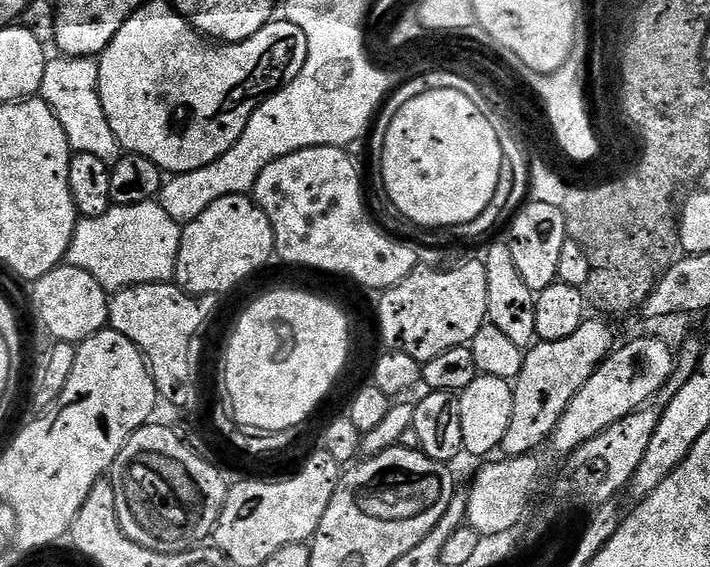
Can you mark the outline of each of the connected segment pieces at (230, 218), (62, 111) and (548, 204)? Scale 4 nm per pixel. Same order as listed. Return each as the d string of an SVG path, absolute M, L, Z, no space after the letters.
M251 195L218 198L198 218L183 225L176 259L175 283L193 296L216 296L236 288L268 259L273 259L276 235L270 218Z
M61 55L59 59L49 59L46 74L42 74L39 95L52 107L58 122L62 122L73 153L94 154L94 158L109 162L119 160L122 155L120 143L114 138L114 130L110 130L106 110L102 110L97 61L91 56Z
M539 198L527 203L515 218L507 243L526 286L530 287L534 294L539 294L548 286L557 283L559 279L558 261L562 254L562 247L569 237L568 227L565 215L555 201Z

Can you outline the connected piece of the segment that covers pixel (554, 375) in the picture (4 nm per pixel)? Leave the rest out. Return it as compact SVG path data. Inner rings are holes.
M585 318L582 326L578 326L578 330L570 334L570 338L540 340L527 349L524 365L516 375L512 390L514 410L502 445L505 457L535 453L540 450L536 448L551 441L552 431L558 426L562 414L570 406L578 390L586 386L586 382L608 359L617 343L617 333L612 333L611 326L607 324L609 321L604 320Z

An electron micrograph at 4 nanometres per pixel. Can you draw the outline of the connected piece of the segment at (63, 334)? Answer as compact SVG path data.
M61 266L47 272L41 280L35 281L31 288L32 304L36 307L45 330L53 336L53 341L89 340L96 332L102 332L109 327L109 293L105 285L94 279L88 269Z

